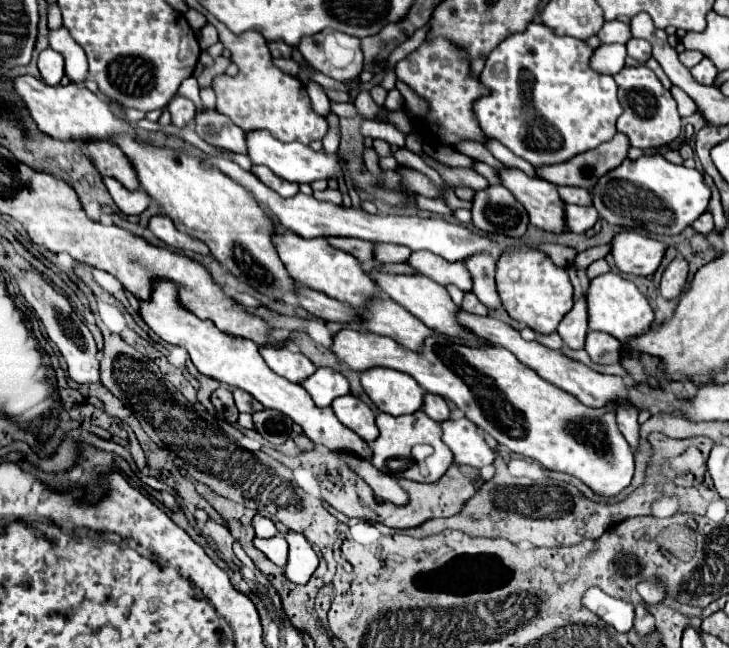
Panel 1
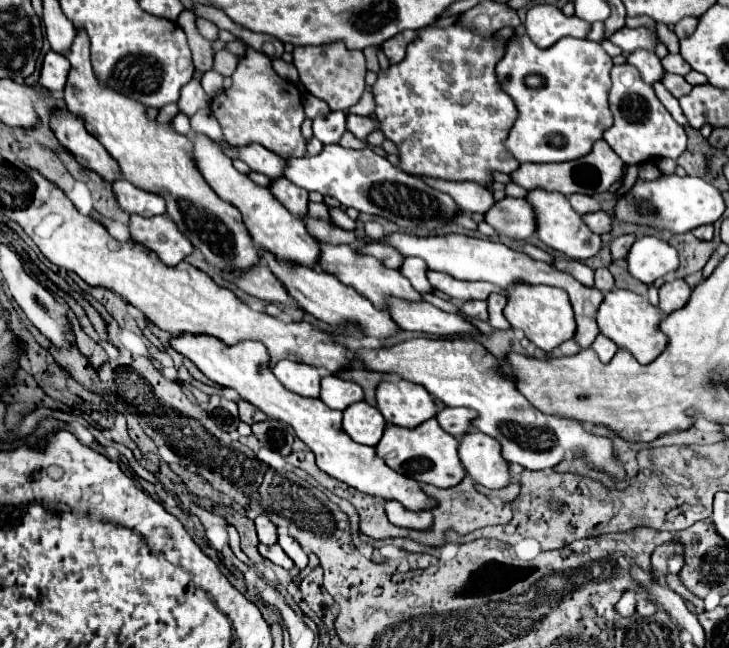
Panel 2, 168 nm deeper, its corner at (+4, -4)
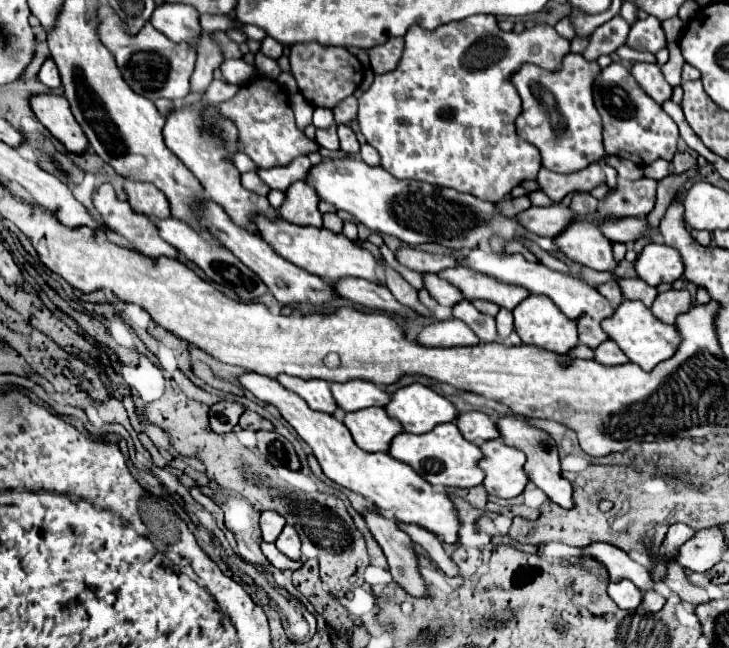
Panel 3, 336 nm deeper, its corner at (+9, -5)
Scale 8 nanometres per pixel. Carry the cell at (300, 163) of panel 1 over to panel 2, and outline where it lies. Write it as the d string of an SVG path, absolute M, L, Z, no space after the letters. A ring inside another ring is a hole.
M325 145L317 157L307 155L301 159L287 159L285 177L307 191L335 197L343 207L385 217L409 231L435 233L441 225L453 221L453 217L461 213L461 207L451 195L429 187L419 177L403 173L399 167L391 165L385 157L375 155L371 149L355 151L341 145Z

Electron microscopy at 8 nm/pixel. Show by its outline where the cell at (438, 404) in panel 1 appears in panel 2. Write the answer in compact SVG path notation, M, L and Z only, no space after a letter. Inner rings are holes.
M445 407L439 411L437 421L441 423L441 427L455 435L455 437L463 437L463 433L469 433L473 429L473 419L477 415L471 409L465 407Z

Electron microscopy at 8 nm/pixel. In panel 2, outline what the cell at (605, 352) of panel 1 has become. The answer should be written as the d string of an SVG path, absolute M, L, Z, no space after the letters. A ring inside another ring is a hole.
M599 335L597 339L595 339L595 343L591 345L591 349L599 355L599 359L603 361L603 363L609 363L611 359L613 359L613 355L617 353L617 345L609 339L609 337L605 337L605 335Z

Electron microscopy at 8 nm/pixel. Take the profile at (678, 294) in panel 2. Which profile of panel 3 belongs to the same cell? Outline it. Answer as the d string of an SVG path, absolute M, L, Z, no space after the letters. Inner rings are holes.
M682 288L682 290L668 290L668 292L662 292L662 294L656 296L656 300L654 300L650 310L662 322L674 324L678 314L684 314L684 312L690 310L690 304L692 304L692 298L690 298L686 288Z

